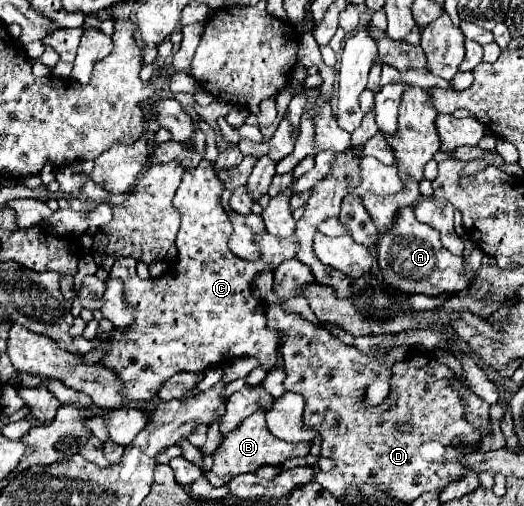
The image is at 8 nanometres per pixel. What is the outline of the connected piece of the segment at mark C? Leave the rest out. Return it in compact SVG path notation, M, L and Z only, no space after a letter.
M203 159L195 169L185 171L183 181L175 193L175 207L181 213L181 229L177 233L177 263L173 269L169 269L165 275L155 277L153 281L143 281L135 273L137 261L133 257L119 257L111 269L111 277L117 277L123 281L123 295L125 301L133 309L133 323L129 329L113 331L107 345L103 345L103 339L93 339L93 349L103 349L103 365L111 369L125 385L121 395L125 395L131 403L145 403L151 401L165 379L173 377L175 373L197 373L199 377L205 375L205 371L213 365L227 363L235 357L255 357L259 361L259 367L263 371L269 371L277 363L277 347L279 347L279 335L267 329L265 319L265 307L259 305L259 301L251 295L253 279L263 270L275 270L285 259L291 259L297 255L299 243L295 241L294 235L287 238L280 238L268 232L256 235L255 242L262 242L260 257L257 260L249 261L233 255L227 247L227 239L233 233L233 227L229 223L227 213L221 207L221 195L223 183L215 177L213 165Z

